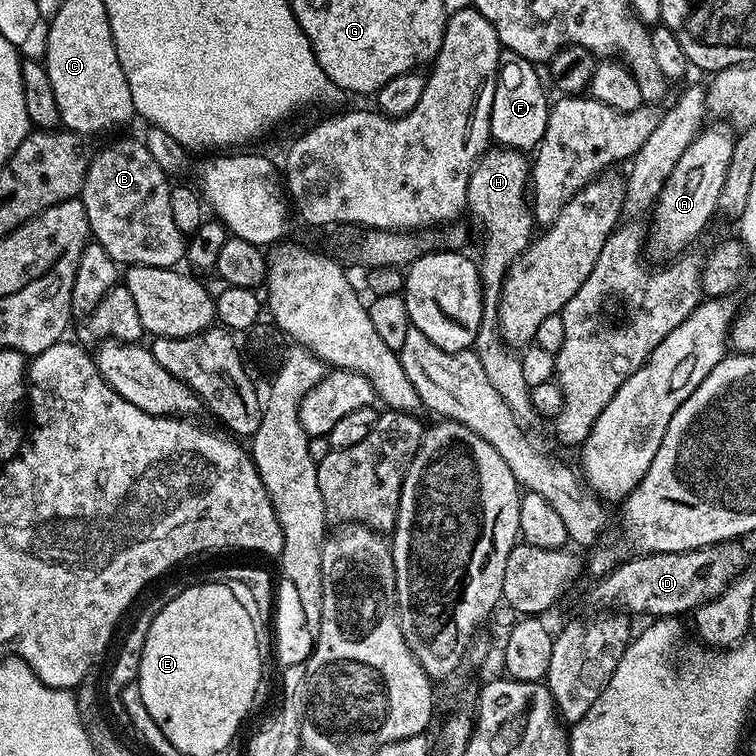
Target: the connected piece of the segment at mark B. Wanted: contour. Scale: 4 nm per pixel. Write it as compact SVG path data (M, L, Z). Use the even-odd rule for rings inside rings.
M124 138L116 142L110 143L108 146L104 147L100 152L93 153L93 156L89 159L89 164L86 172L86 178L83 180L83 190L80 195L80 199L83 202L83 208L86 210L88 229L91 237L103 246L103 249L110 254L113 261L121 266L127 266L130 264L134 265L146 265L146 266L158 266L159 268L171 268L177 267L179 261L181 262L185 259L187 253L187 241L185 233L178 230L178 226L174 223L174 218L171 217L171 207L170 207L170 192L172 189L171 183L168 184L170 180L169 175L164 169L161 168L160 164L156 162L150 150L147 148L146 144L139 139L134 140L132 138Z

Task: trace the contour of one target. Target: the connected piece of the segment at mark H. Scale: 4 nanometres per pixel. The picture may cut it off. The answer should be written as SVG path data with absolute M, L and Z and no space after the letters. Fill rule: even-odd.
M492 146L472 168L470 182L466 186L467 211L480 223L484 235L484 253L478 256L480 281L484 287L484 320L476 335L474 351L486 370L486 378L494 385L494 390L502 394L502 402L510 406L519 424L531 426L538 420L532 405L532 390L526 378L522 378L522 362L519 355L500 336L496 310L500 307L500 290L504 279L512 269L512 264L527 250L533 239L534 217L530 211L530 200L526 193L530 188L530 160L523 151L514 148Z

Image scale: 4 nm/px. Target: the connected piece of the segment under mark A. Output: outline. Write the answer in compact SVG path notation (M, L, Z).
M712 122L716 124L709 123L707 127L696 133L696 137L690 142L690 146L686 146L686 150L682 154L682 158L678 158L678 162L674 166L674 170L670 170L670 178L666 178L666 186L662 186L662 194L657 198L654 207L651 209L650 217L652 216L652 228L650 224L650 231L646 236L646 252L649 257L653 256L653 261L668 262L673 258L679 257L681 254L687 253L688 248L692 243L695 242L696 238L699 236L700 231L707 226L712 220L712 215L715 217L718 212L718 198L722 194L722 182L726 182L726 166L730 166L730 154L734 154L734 142L736 141L736 136L734 135L733 129L729 127L727 123L724 122Z

